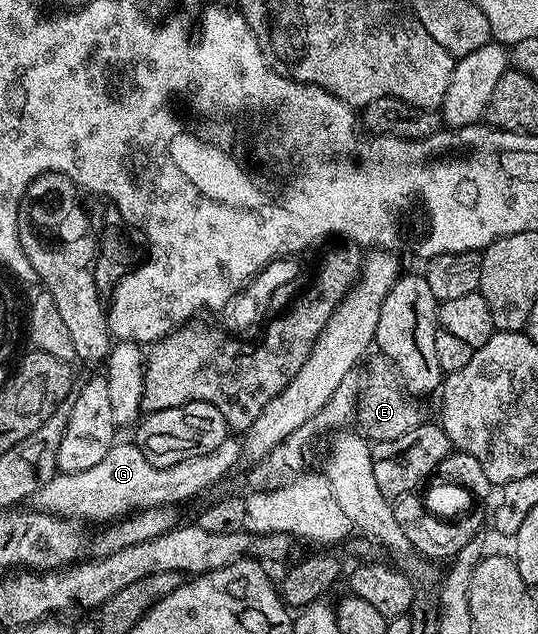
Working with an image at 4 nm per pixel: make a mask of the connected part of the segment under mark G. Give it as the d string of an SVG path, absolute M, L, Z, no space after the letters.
M235 438L224 439L215 451L178 461L169 467L151 463L135 442L117 442L108 450L106 457L94 465L94 469L57 473L35 491L30 503L35 510L45 511L48 515L59 515L73 521L89 519L92 523L100 522L100 525L117 520L133 509L177 505L210 490L236 462L241 462L242 443Z

